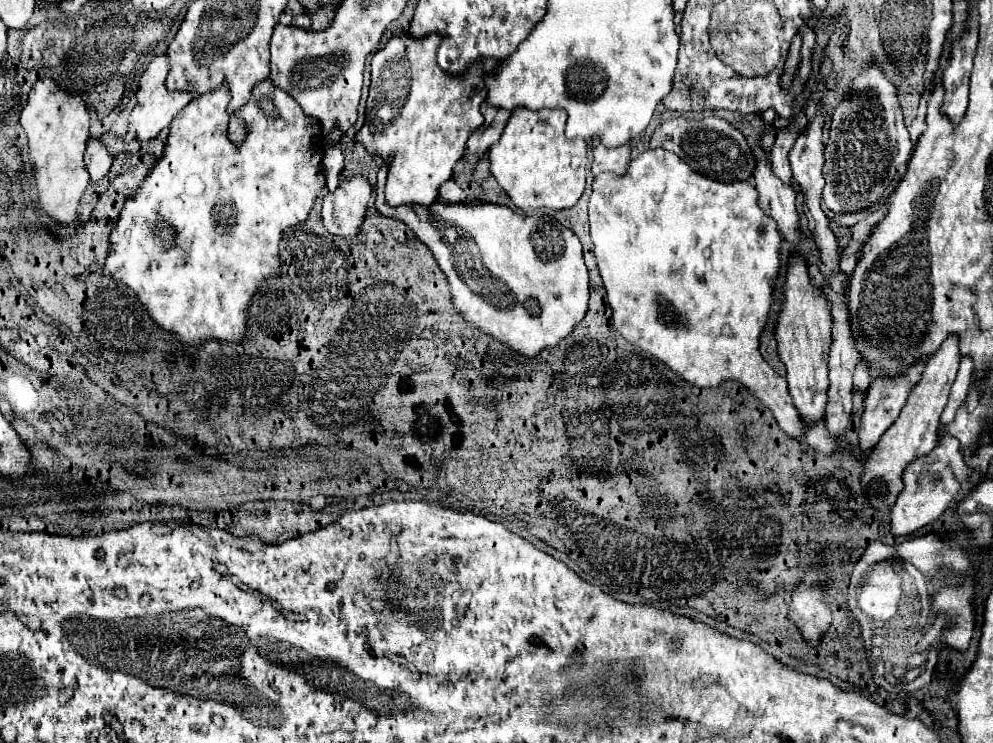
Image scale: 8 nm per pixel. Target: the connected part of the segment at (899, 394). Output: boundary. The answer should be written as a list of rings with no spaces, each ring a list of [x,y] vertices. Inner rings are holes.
[[[917,363],[899,377],[893,377],[893,379],[891,377],[879,377],[871,383],[867,397],[865,397],[865,409],[863,409],[861,427],[859,427],[859,447],[861,447],[861,451],[867,453],[869,449],[873,449],[877,445],[877,441],[881,439],[881,435],[895,423],[895,419],[901,413],[901,407],[907,403],[905,399],[911,395],[911,389],[921,379],[923,369],[925,369],[925,363]]]

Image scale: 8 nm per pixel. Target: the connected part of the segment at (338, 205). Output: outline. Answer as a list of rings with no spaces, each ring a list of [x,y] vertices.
[[[363,177],[343,179],[341,185],[323,199],[323,225],[331,235],[355,239],[361,231],[371,185]]]

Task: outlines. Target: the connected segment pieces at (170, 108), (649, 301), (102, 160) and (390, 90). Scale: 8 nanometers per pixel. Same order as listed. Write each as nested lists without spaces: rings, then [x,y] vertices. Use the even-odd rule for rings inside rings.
[[[159,55],[155,57],[149,67],[145,69],[145,73],[141,75],[141,81],[139,81],[139,87],[137,87],[137,93],[135,93],[135,107],[133,111],[129,113],[129,127],[135,131],[135,139],[137,141],[149,141],[149,139],[155,139],[169,123],[171,119],[177,115],[177,111],[189,103],[189,95],[187,93],[179,93],[179,91],[167,91],[165,89],[165,77],[167,77],[167,57],[165,55]]]
[[[647,149],[629,163],[625,175],[601,173],[595,177],[589,199],[589,225],[599,275],[613,309],[613,325],[629,343],[657,357],[695,387],[719,387],[725,381],[743,383],[751,395],[773,411],[785,433],[807,443],[817,455],[835,455],[835,447],[849,449],[847,443],[831,443],[825,423],[803,427],[785,377],[759,351],[759,337],[769,323],[781,269],[779,249],[783,239],[775,221],[759,207],[757,189],[751,183],[717,183],[695,173],[673,151]]]
[[[91,139],[85,151],[85,167],[91,177],[91,183],[99,183],[107,177],[113,157],[107,153],[107,149],[99,143],[99,139]]]
[[[411,35],[393,37],[371,61],[373,73],[365,123],[355,141],[387,161],[385,199],[391,207],[429,207],[435,203],[439,187],[453,177],[469,135],[483,125],[479,111],[485,101],[483,91],[473,93],[483,81],[483,65],[475,63],[463,77],[447,75],[435,63],[437,47],[439,35],[429,35],[427,39],[411,39]]]

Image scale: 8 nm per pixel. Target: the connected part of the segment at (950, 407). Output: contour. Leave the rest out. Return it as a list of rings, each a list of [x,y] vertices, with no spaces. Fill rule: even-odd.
[[[962,357],[956,379],[951,387],[948,403],[941,415],[941,425],[947,425],[953,421],[957,407],[961,405],[968,395],[972,381],[974,363],[969,357]]]

